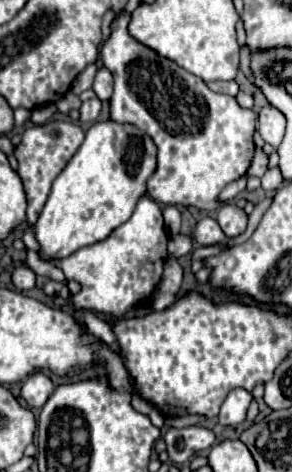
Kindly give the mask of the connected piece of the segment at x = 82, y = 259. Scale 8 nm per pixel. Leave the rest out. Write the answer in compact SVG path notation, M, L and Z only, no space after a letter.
M143 196L131 218L117 226L105 240L85 246L63 260L49 260L65 272L67 280L77 280L81 284L79 294L73 294L71 300L57 296L54 298L55 304L62 307L66 302L71 302L79 310L109 314L109 318L125 316L137 302L151 298L155 286L159 284L167 256L167 240L159 204L149 196Z

